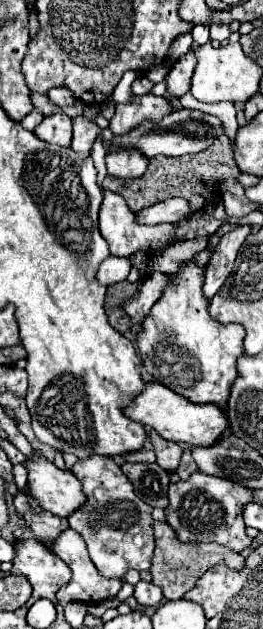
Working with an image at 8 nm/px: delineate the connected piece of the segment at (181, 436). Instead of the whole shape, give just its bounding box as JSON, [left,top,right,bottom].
[123,382,229,446]

